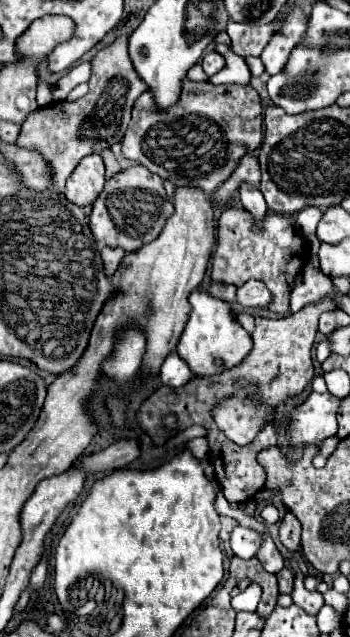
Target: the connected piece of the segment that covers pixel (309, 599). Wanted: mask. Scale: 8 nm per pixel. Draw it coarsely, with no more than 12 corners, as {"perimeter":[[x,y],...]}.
{"perimeter":[[303,574],[295,576],[291,596],[311,616],[321,610],[323,596],[305,590]]}

